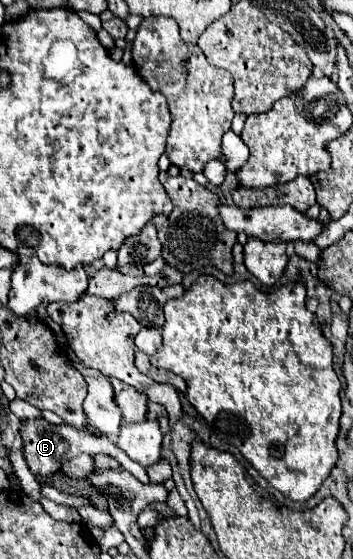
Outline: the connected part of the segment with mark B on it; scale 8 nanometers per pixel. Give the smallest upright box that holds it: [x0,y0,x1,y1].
[22,419,147,484]

